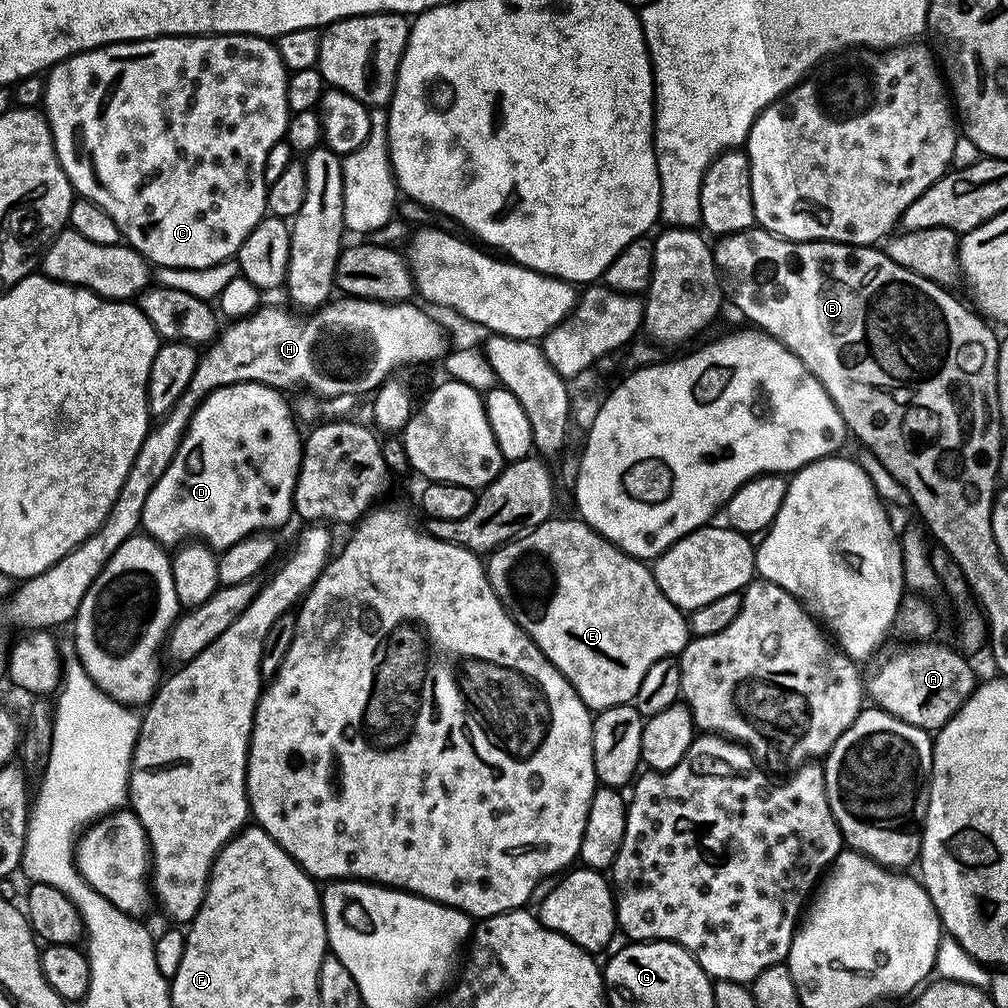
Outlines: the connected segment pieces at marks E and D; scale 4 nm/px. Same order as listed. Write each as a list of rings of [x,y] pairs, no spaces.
[[[549,518],[538,527],[529,528],[527,532],[517,536],[516,539],[500,545],[487,557],[486,567],[490,586],[494,590],[494,594],[498,594],[498,602],[502,602],[502,606],[508,611],[512,621],[535,642],[538,650],[542,650],[542,654],[546,654],[548,661],[568,679],[570,686],[574,686],[578,698],[582,698],[582,702],[589,710],[597,713],[610,706],[631,704],[638,694],[638,686],[642,686],[642,678],[646,678],[646,670],[650,670],[650,666],[654,666],[654,662],[667,656],[679,657],[682,649],[688,644],[690,639],[688,617],[682,609],[674,606],[674,602],[670,602],[670,598],[666,598],[666,594],[662,594],[658,582],[652,577],[651,567],[645,561],[637,560],[634,556],[627,556],[618,545],[611,544],[604,536],[599,536],[590,525],[579,518],[556,519]]]
[[[227,384],[225,388],[215,388],[198,406],[192,415],[190,426],[182,438],[182,446],[178,446],[178,454],[174,454],[174,462],[166,466],[166,474],[158,478],[158,486],[150,490],[150,498],[146,498],[146,506],[142,510],[140,527],[162,546],[179,546],[185,542],[200,541],[213,550],[223,550],[234,546],[234,542],[242,542],[242,538],[255,536],[257,532],[271,533],[272,528],[280,528],[288,519],[293,519],[294,486],[298,482],[300,469],[300,453],[302,451],[302,432],[299,432],[298,421],[294,415],[293,405],[287,400],[285,393],[278,388],[265,384]]]

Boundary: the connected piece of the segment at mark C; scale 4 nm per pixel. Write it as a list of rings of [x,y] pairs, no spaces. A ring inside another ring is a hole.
[[[205,34],[203,36],[156,36],[152,40],[126,40],[123,44],[106,44],[102,48],[91,48],[88,52],[79,52],[77,56],[67,56],[65,60],[60,60],[56,64],[53,64],[51,68],[47,69],[44,82],[44,102],[42,111],[52,131],[54,146],[58,154],[58,162],[62,166],[66,178],[72,183],[73,189],[75,189],[83,199],[94,202],[102,210],[106,210],[106,214],[110,214],[110,218],[114,218],[114,222],[118,226],[121,237],[123,237],[131,247],[135,248],[137,252],[142,253],[149,265],[162,268],[209,268],[215,264],[222,263],[224,260],[233,259],[233,257],[239,253],[242,242],[246,242],[250,230],[254,230],[254,226],[258,226],[258,222],[263,220],[266,215],[269,186],[264,180],[266,154],[270,154],[272,147],[285,139],[288,131],[290,111],[288,108],[287,88],[289,77],[290,73],[288,69],[285,68],[275,43],[273,43],[271,39],[263,36]]]

